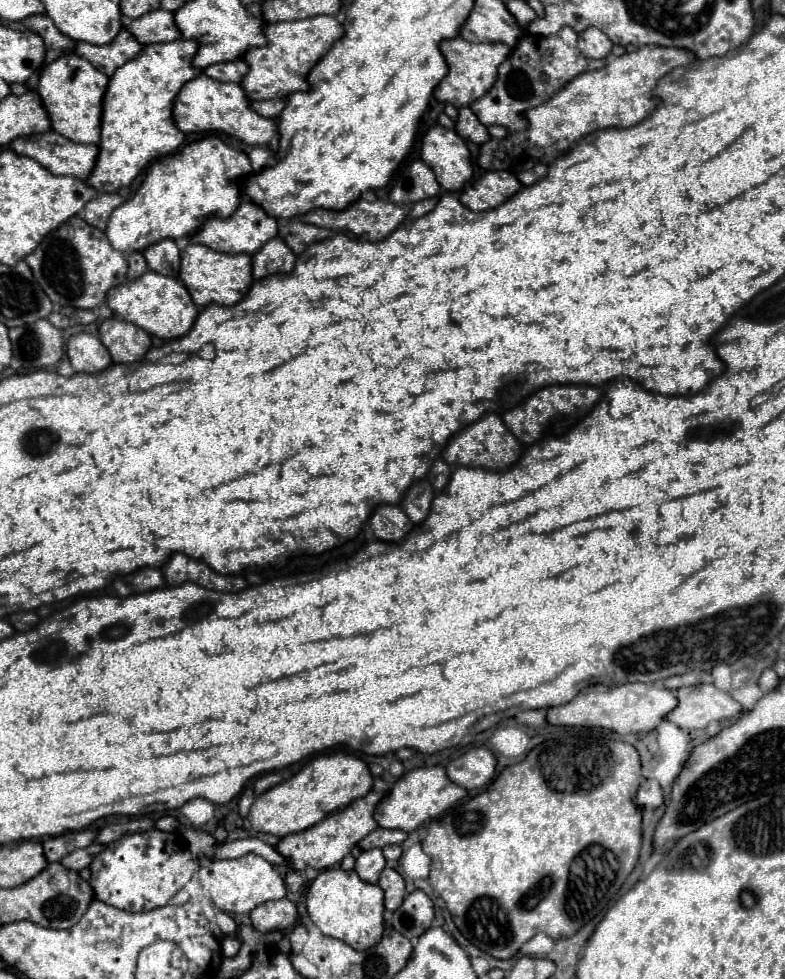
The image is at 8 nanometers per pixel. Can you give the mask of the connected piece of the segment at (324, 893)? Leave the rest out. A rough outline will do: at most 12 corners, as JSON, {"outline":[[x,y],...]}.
{"outline":[[324,869],[306,893],[328,937],[364,951],[384,931],[384,891]]}

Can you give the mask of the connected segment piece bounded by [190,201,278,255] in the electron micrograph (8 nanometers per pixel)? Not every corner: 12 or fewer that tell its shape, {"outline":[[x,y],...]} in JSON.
{"outline":[[242,201],[190,237],[222,253],[258,253],[278,223]]}

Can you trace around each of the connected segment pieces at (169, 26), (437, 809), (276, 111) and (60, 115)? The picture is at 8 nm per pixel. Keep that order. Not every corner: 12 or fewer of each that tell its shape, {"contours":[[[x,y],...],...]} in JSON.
{"contours":[[[146,13],[128,23],[142,45],[180,39],[174,13]],[[446,769],[400,777],[378,803],[380,827],[406,833],[438,817],[466,789]],[[284,99],[250,103],[258,115],[274,119],[282,113]],[[76,53],[50,63],[38,93],[52,129],[100,143],[108,77]]]}

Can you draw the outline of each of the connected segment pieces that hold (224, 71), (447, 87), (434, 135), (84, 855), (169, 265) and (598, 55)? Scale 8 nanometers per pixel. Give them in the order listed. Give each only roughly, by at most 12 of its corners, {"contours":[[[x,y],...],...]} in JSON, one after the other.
{"contours":[[[244,59],[216,63],[204,73],[216,81],[236,81],[248,73]],[[504,43],[440,45],[448,75],[434,97],[468,107],[496,83]],[[442,125],[422,139],[422,161],[442,189],[474,175],[466,141]],[[100,845],[66,855],[62,865],[72,871],[82,871],[92,863]],[[172,239],[144,251],[148,267],[178,277],[180,251]],[[596,27],[580,33],[578,49],[588,59],[604,59],[614,43]]]}

